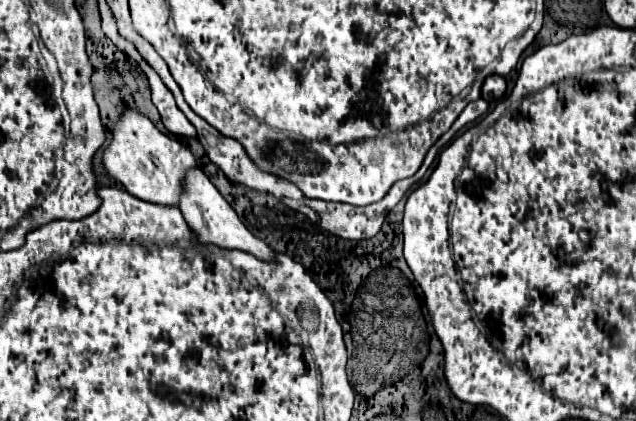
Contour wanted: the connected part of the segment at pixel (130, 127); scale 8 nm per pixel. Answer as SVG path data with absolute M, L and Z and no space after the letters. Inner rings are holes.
M129 108L119 114L111 136L113 138L103 152L103 166L107 174L121 182L129 194L141 200L155 204L177 204L185 172L197 166L193 154L181 146L181 142L159 132L145 114Z

